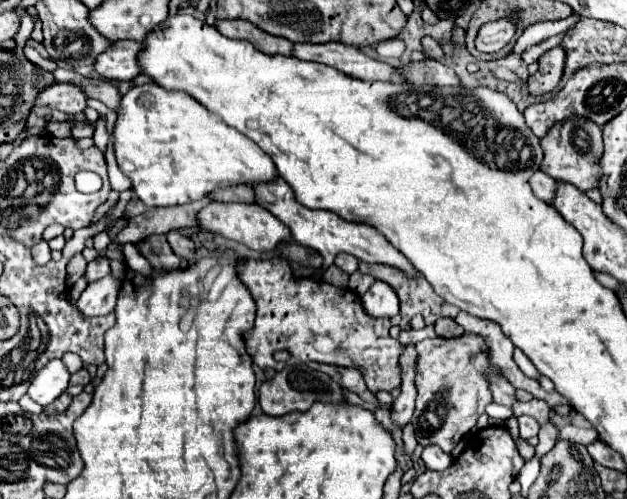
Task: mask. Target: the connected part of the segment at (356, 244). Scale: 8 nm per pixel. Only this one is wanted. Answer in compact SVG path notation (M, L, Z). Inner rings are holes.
M278 178L276 182L262 182L258 186L254 186L256 190L256 198L258 204L266 210L270 210L274 216L278 216L290 230L292 230L292 240L296 240L302 246L314 248L316 252L320 252L323 257L323 264L320 270L313 274L311 278L321 278L326 268L334 262L336 254L346 252L356 256L362 262L368 264L386 264L386 266L394 266L398 270L402 270L406 276L418 278L420 274L410 266L410 262L406 262L406 258L402 258L402 254L398 254L398 250L394 246L390 246L390 242L386 242L386 238L382 238L382 234L378 234L372 226L366 224L356 224L356 222L346 222L342 218L338 218L338 214L326 212L326 210L310 210L306 206L302 206L296 198L294 198L294 190L290 190L290 186L286 186L286 182L282 182L282 178Z

